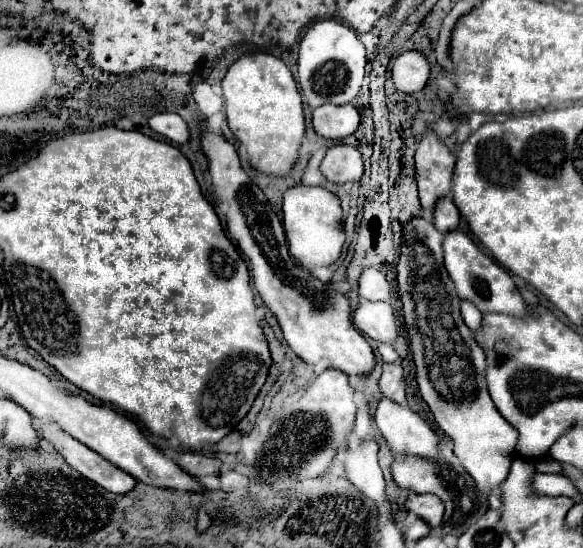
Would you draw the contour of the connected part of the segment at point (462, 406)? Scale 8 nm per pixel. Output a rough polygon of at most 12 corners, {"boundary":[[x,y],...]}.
{"boundary":[[403,226],[397,282],[417,384],[491,494],[517,430],[443,266],[443,234]]}

